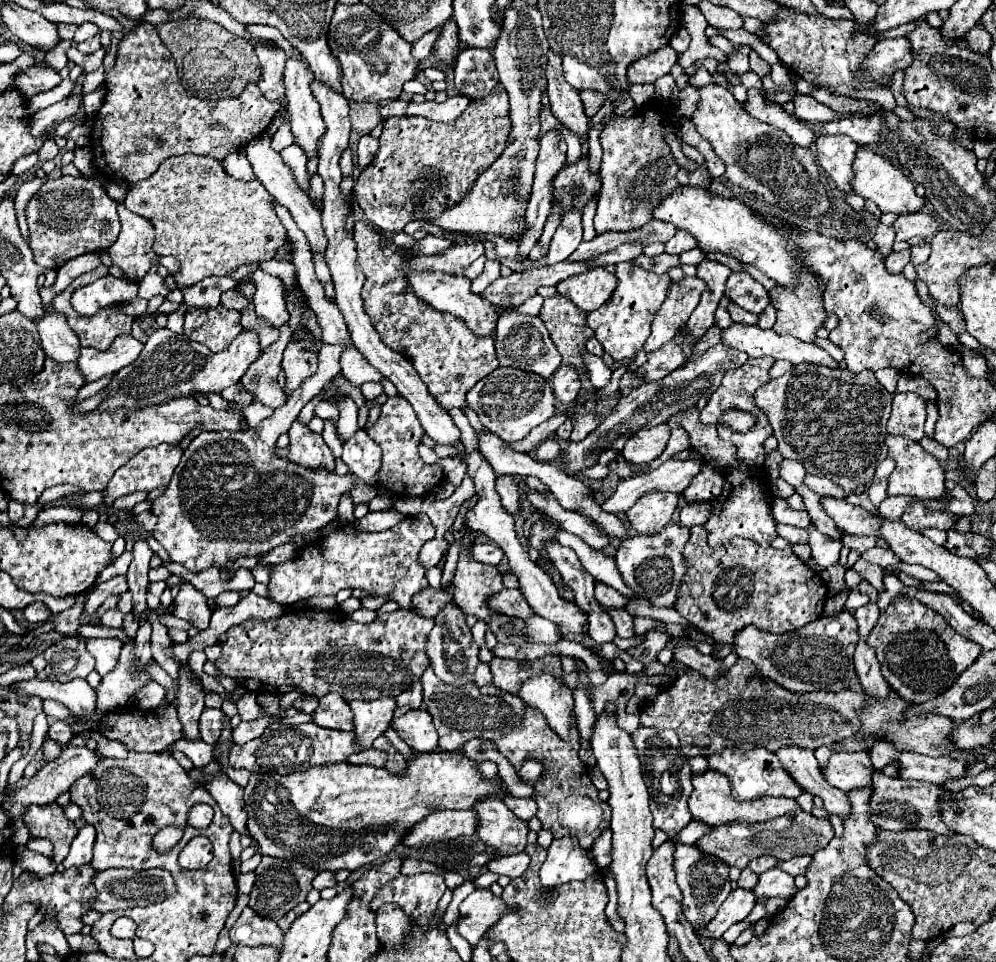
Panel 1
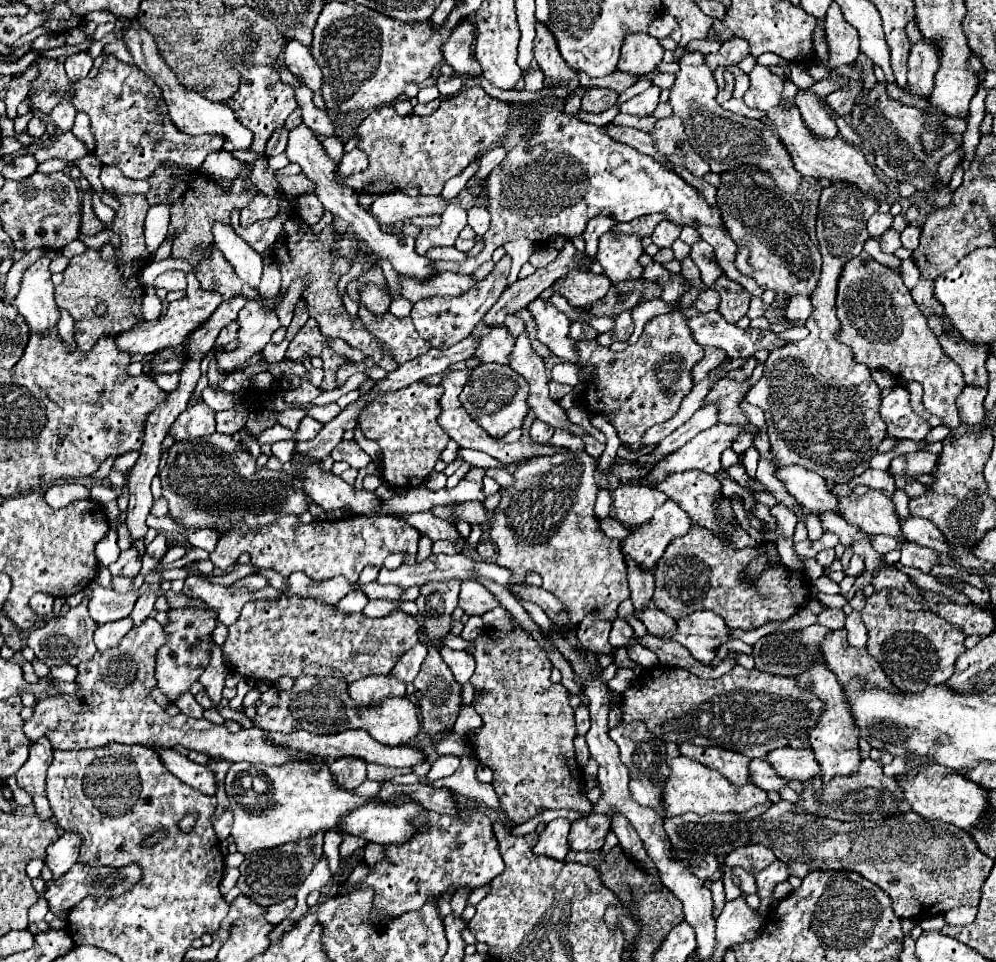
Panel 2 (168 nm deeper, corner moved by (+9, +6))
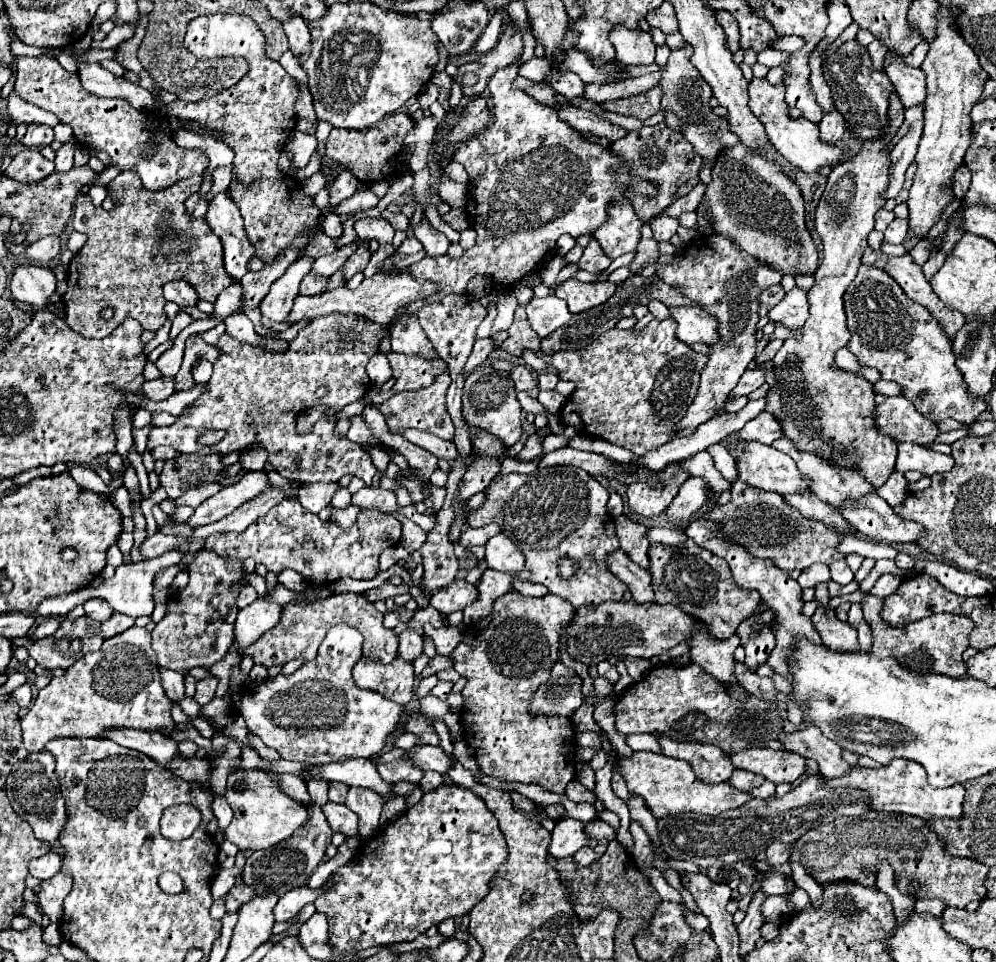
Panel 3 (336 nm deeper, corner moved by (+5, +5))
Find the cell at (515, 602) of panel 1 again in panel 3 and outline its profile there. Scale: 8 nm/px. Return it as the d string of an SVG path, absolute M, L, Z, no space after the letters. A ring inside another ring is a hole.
M456 580L446 590L438 590L438 594L430 596L430 606L442 614L450 614L456 610L464 610L472 602L478 600L478 588L468 584L466 580Z

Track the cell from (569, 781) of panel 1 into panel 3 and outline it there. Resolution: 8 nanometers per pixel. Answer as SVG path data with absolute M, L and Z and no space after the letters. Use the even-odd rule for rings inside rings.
M510 592L494 602L490 618L482 618L482 622L474 622L474 626L466 626L462 642L450 654L454 660L454 670L468 678L468 684L462 690L462 696L466 698L462 710L464 742L476 750L476 762L488 776L506 782L534 782L554 794L564 794L568 782L574 780L576 732L572 720L566 716L532 716L528 710L538 686L550 680L550 670L558 660L560 628L572 616L574 608L554 594L546 594L542 598L526 598L520 592Z

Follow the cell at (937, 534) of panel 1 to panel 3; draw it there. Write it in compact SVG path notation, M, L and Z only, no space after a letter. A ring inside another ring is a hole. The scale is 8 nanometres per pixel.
M892 472L890 478L886 480L886 484L876 490L876 494L882 496L882 498L886 498L886 502L888 502L890 506L898 506L898 504L906 498L906 494L908 494L906 484L908 484L908 482L906 482L904 474Z

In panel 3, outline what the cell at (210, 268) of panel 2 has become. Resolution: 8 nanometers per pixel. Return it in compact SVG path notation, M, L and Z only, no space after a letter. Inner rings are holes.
M120 172L108 186L108 198L114 202L112 210L104 210L104 208L96 208L90 202L88 194L80 194L76 198L74 204L74 218L72 218L72 226L76 232L82 232L88 236L88 242L84 244L84 248L74 254L70 266L68 266L68 290L64 294L64 308L66 308L66 324L78 332L84 338L104 338L108 336L114 326L106 324L106 320L100 318L100 310L106 306L114 308L114 324L120 324L124 318L136 318L144 330L158 330L162 326L162 322L166 320L164 314L164 296L162 296L162 284L176 280L176 278L186 278L194 290L198 292L198 296L202 300L214 302L214 298L228 286L236 284L234 278L230 278L230 274L226 274L224 270L224 262L222 262L222 244L218 242L218 236L210 230L210 226L206 226L204 218L192 218L190 214L186 214L184 208L184 200L192 194L198 192L202 184L202 176L198 178L184 178L182 182L176 182L172 188L160 190L160 192L150 192L142 186L140 178L134 172ZM170 210L172 212L172 228L170 232L166 232L164 236L156 236L160 234L156 230L156 222L160 218L162 212Z

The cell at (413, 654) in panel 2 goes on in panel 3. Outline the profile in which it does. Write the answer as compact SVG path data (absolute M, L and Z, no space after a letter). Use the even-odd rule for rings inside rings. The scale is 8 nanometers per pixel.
M406 630L400 634L400 648L398 648L398 656L406 662L414 662L424 650L422 650L424 642L422 636L416 634L414 630Z

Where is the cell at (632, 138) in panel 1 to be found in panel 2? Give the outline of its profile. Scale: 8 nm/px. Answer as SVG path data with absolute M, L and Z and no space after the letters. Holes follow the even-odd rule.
M600 215L600 217L594 217L590 223L588 223L588 227L586 227L586 231L584 231L584 243L586 243L586 255L594 261L596 259L596 249L598 249L598 239L600 239L600 235L602 233L606 233L608 229L612 229L612 221L610 221L610 217L606 217L606 215Z

